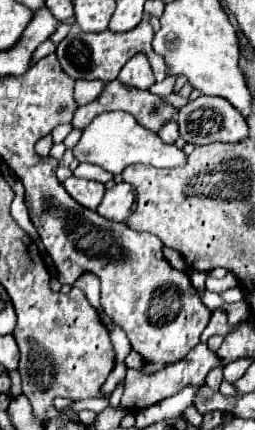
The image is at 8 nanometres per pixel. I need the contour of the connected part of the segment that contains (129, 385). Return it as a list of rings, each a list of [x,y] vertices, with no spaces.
[[[198,344],[194,350],[188,352],[188,356],[174,364],[168,366],[166,370],[160,370],[158,374],[142,374],[140,370],[128,370],[126,380],[124,380],[124,394],[122,394],[122,408],[130,410],[130,412],[138,412],[138,410],[146,410],[154,404],[160,404],[162,400],[174,396],[176,392],[180,392],[184,386],[202,386],[206,374],[214,368],[220,366],[216,354],[212,350],[208,350],[206,344]]]

